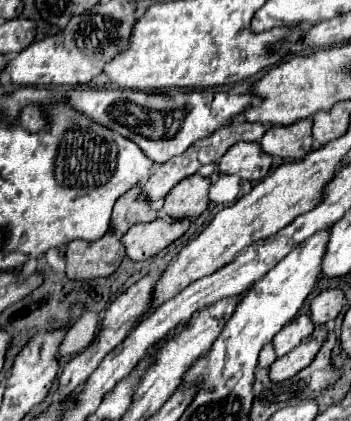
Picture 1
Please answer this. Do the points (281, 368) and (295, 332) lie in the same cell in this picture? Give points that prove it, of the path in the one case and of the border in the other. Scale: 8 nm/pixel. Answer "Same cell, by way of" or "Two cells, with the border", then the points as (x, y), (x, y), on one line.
Two cells, with the border (277, 357), (285, 356), (288, 352), (296, 349), (296, 346), (299, 346), (302, 340), (308, 339), (308, 336), (311, 336), (316, 328)

